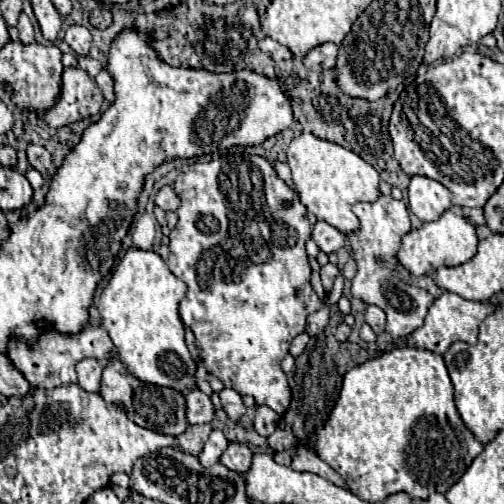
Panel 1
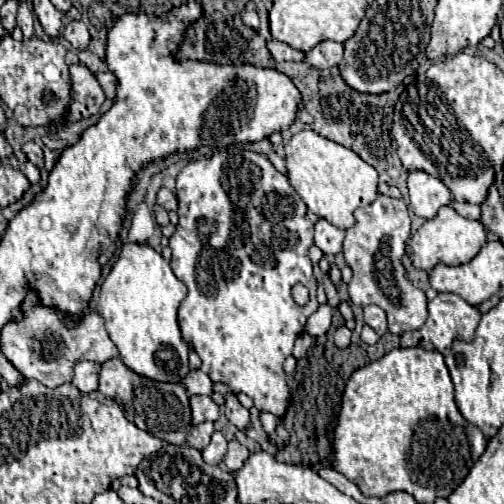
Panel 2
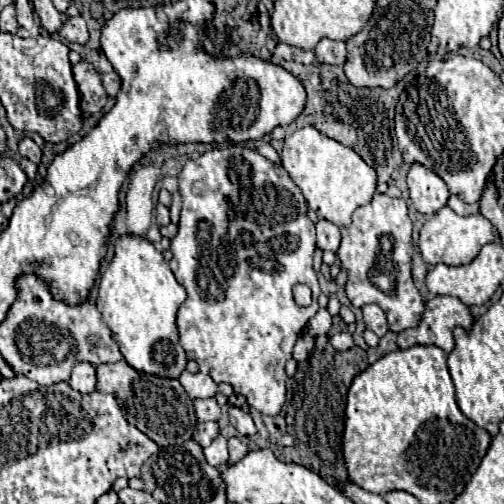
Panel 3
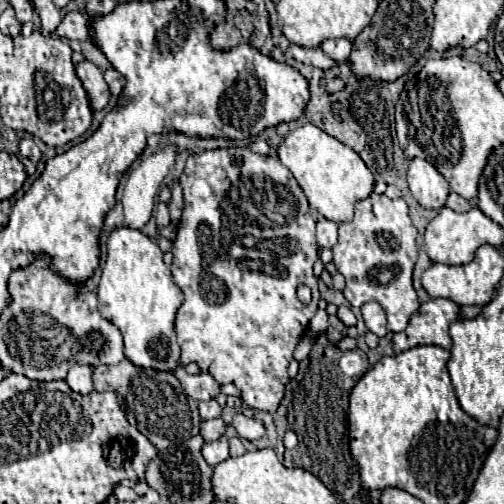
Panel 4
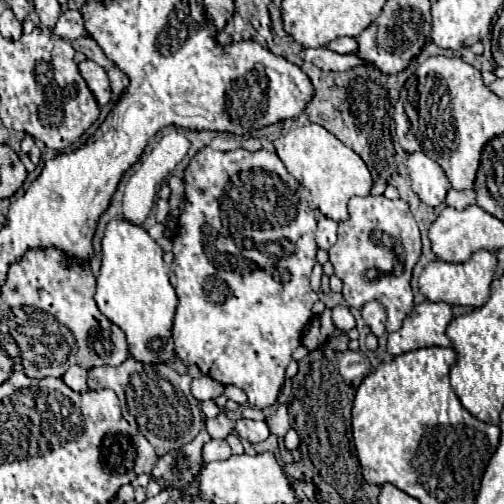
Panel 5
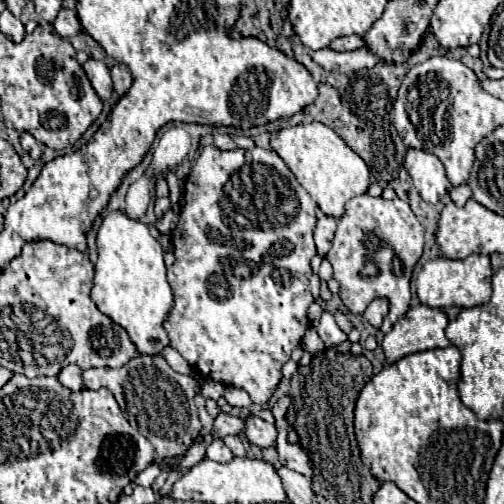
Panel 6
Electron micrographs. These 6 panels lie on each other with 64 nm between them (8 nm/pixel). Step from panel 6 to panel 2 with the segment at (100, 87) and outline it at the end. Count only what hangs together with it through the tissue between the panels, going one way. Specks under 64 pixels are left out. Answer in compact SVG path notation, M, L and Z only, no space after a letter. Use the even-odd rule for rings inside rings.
M84 64L70 66L70 82L72 82L72 108L68 114L68 122L90 118L100 112L106 96L96 80L96 76Z

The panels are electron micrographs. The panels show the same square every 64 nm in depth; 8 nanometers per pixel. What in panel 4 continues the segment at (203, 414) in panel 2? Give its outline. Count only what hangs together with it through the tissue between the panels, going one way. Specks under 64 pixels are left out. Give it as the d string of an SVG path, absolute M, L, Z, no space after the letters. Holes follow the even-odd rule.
M208 400L208 402L200 402L198 410L200 410L200 416L202 416L202 420L210 420L210 418L218 418L218 416L222 414L222 408L218 406L218 402L216 402L216 400Z

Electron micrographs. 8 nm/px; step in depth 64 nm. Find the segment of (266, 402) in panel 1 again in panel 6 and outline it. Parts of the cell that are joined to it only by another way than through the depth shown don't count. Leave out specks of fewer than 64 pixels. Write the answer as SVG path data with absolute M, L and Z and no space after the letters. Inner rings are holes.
M204 146L202 156L196 160L196 164L192 166L192 170L186 178L184 206L180 212L178 226L172 232L176 262L168 268L168 284L174 294L174 304L164 320L164 330L170 338L170 346L174 350L178 350L202 378L222 382L224 386L244 388L250 394L252 402L256 402L256 404L264 404L270 400L274 388L278 386L278 382L282 378L282 374L280 374L282 364L290 360L290 352L300 346L302 336L304 336L306 328L310 326L310 320L306 314L308 314L308 306L314 302L314 298L308 290L308 278L312 274L310 258L316 254L316 246L312 242L314 226L316 226L316 202L298 184L296 176L288 170L284 160L274 150L264 150L258 146L252 150L242 150L242 148L220 150L216 146Z

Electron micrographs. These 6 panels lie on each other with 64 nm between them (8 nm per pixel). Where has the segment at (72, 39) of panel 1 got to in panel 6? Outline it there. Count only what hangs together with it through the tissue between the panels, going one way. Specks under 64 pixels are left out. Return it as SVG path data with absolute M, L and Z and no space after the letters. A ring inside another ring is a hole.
M68 8L60 10L58 16L56 16L56 20L54 20L54 30L56 30L62 38L70 38L70 36L74 36L76 32L80 32L82 26L80 26L80 22L78 22L78 18L76 18L76 12L74 12L74 10L68 10Z

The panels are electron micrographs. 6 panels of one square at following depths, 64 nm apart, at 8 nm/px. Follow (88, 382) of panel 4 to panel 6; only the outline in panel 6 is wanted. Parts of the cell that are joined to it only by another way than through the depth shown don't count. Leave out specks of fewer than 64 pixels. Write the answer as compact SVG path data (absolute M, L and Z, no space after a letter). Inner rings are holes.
M66 366L66 368L62 368L56 378L58 378L58 382L62 386L66 386L72 392L80 392L84 388L84 384L82 384L82 370L78 366Z

